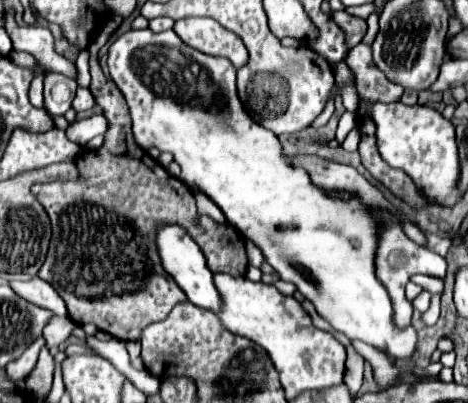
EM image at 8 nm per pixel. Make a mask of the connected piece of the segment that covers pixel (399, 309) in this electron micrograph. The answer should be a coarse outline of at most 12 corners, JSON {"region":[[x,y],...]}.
{"region":[[395,215],[377,241],[377,279],[393,321],[411,325],[405,285],[415,273],[443,279],[441,255],[413,243]]}

